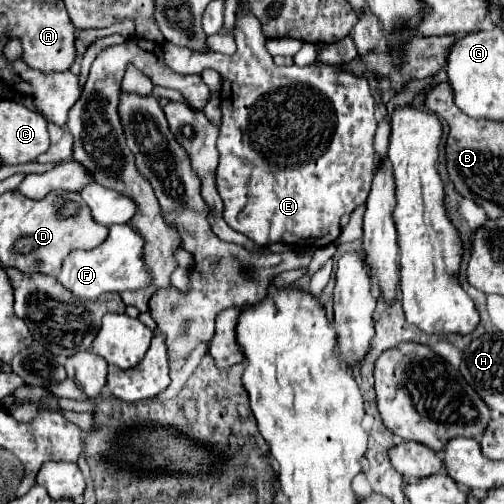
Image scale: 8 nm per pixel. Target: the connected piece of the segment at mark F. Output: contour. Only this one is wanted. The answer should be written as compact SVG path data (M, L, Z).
M111 225L107 239L91 251L71 251L63 261L57 281L75 297L97 299L109 291L135 291L151 283L151 273L143 261L143 241L127 225Z

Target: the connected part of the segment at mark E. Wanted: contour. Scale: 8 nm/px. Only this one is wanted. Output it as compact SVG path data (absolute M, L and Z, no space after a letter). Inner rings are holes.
M237 13L237 33L235 33L235 41L237 41L237 51L231 57L218 56L218 52L210 52L208 54L199 54L185 47L177 47L173 43L165 43L163 45L163 57L169 69L173 69L175 73L181 75L201 74L205 67L211 67L215 71L219 71L219 75L223 77L223 87L221 87L221 129L219 129L219 139L217 139L217 151L219 151L219 167L215 171L215 185L217 191L221 193L225 211L223 211L223 219L227 221L227 225L243 235L247 235L253 243L257 245L273 245L273 243L287 243L287 245L305 245L305 247L325 247L329 243L335 243L341 227L339 227L339 219L343 213L351 213L355 205L359 205L359 199L369 195L371 189L371 179L373 179L373 169L375 169L375 149L373 149L373 135L377 129L377 119L375 119L375 99L369 93L369 83L361 77L353 77L351 73L345 71L337 71L331 65L309 65L309 67L279 67L273 63L273 57L267 53L265 49L265 39L261 37L261 29L257 25L257 21L253 21L251 13Z

